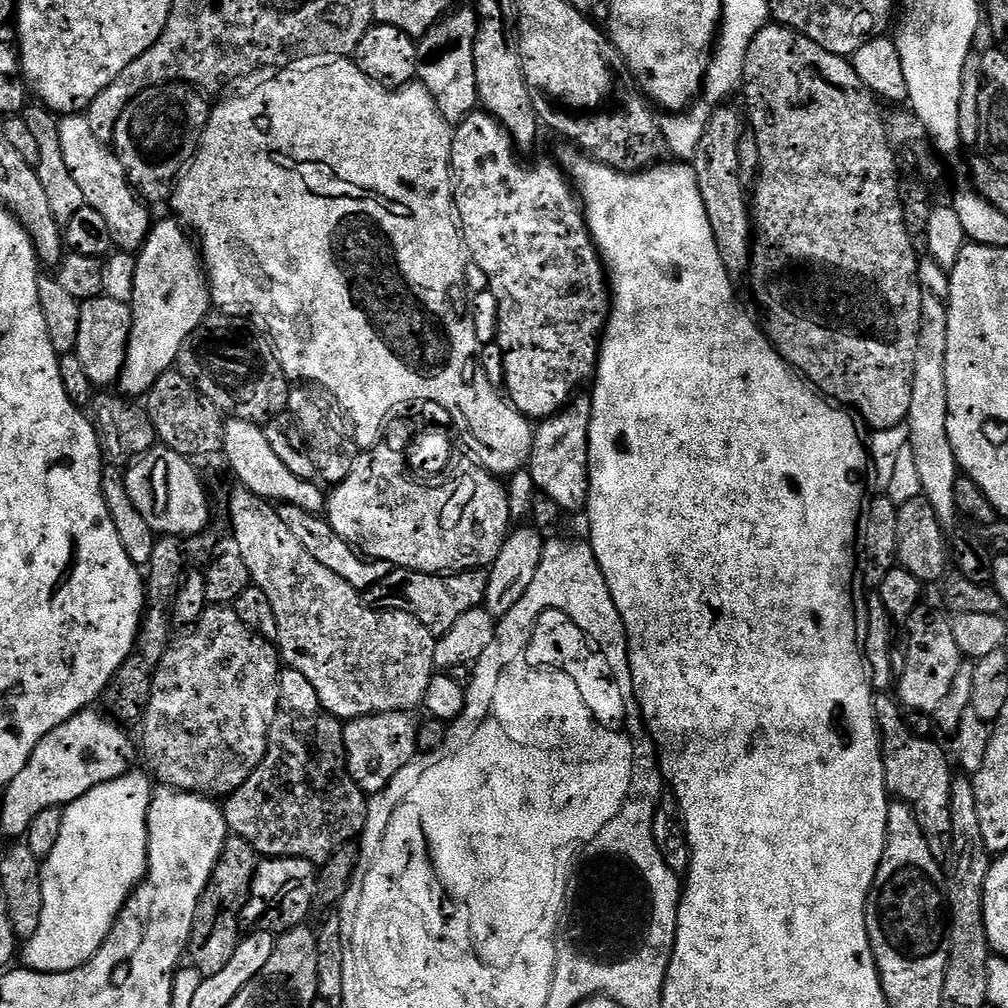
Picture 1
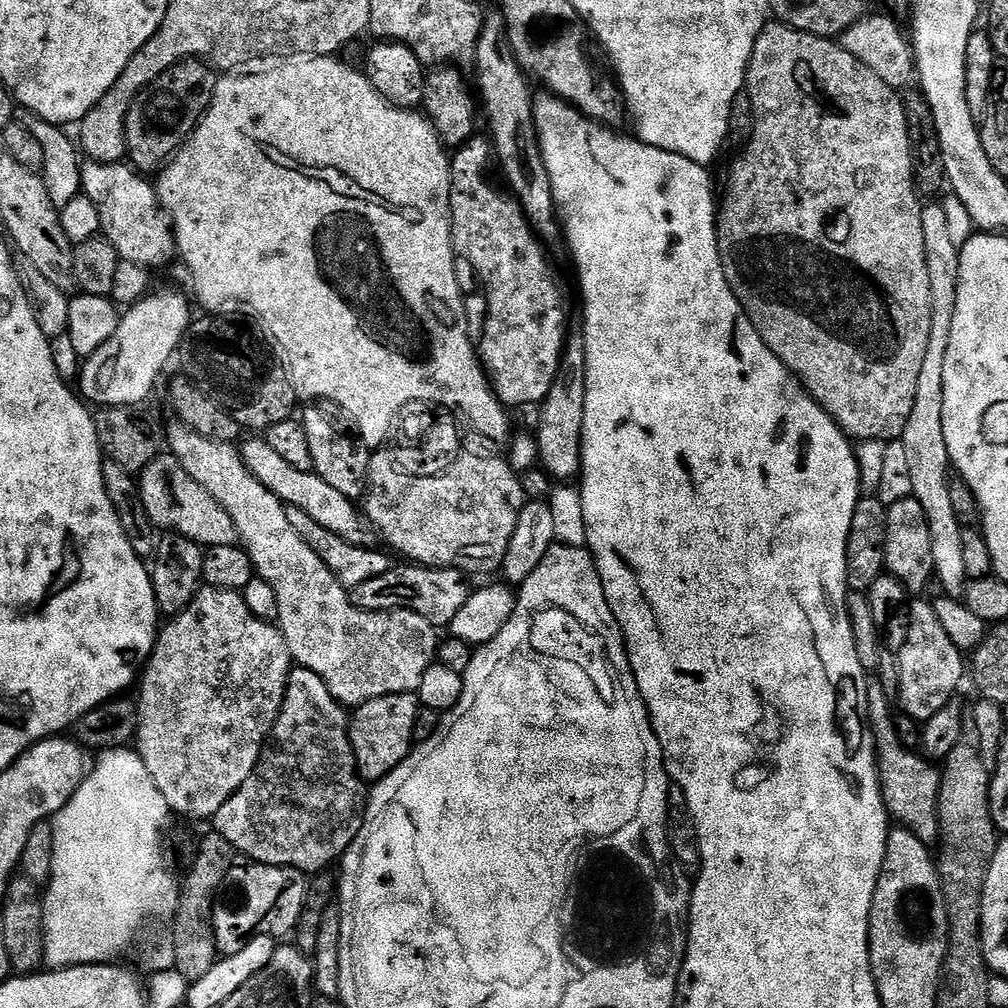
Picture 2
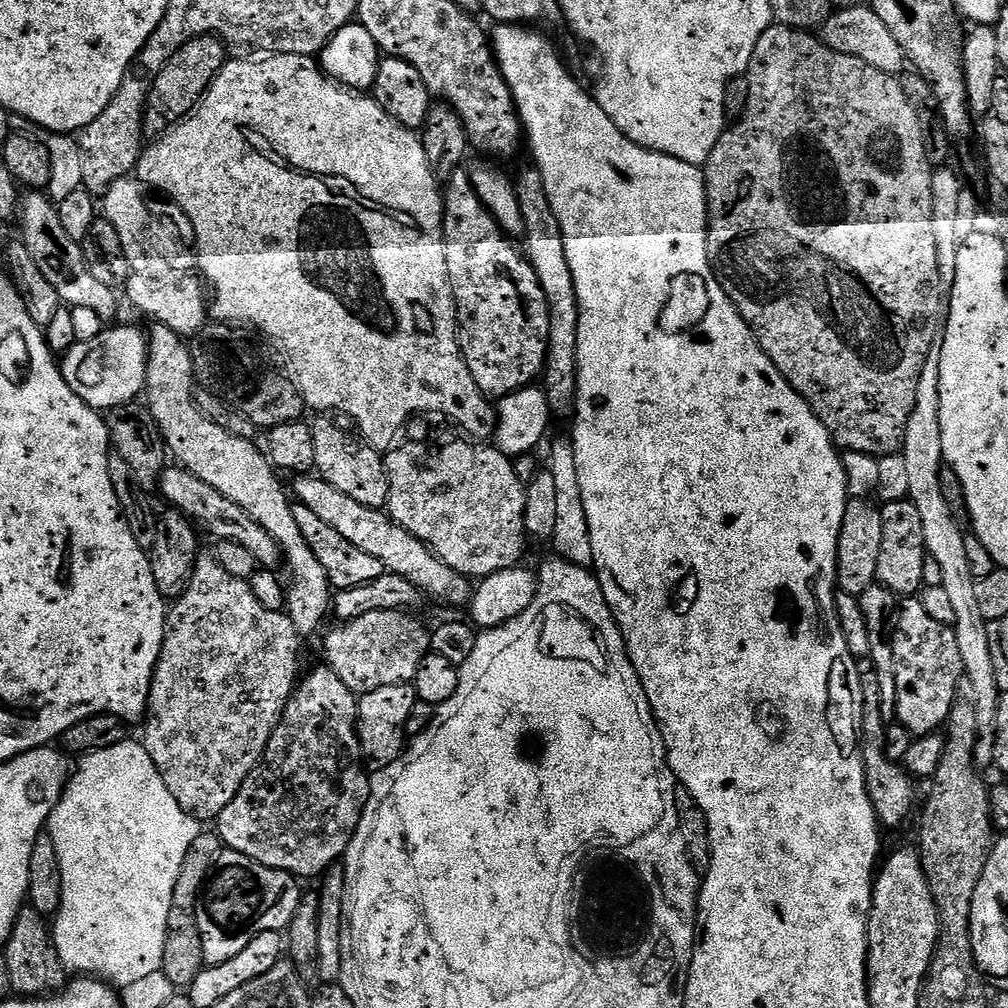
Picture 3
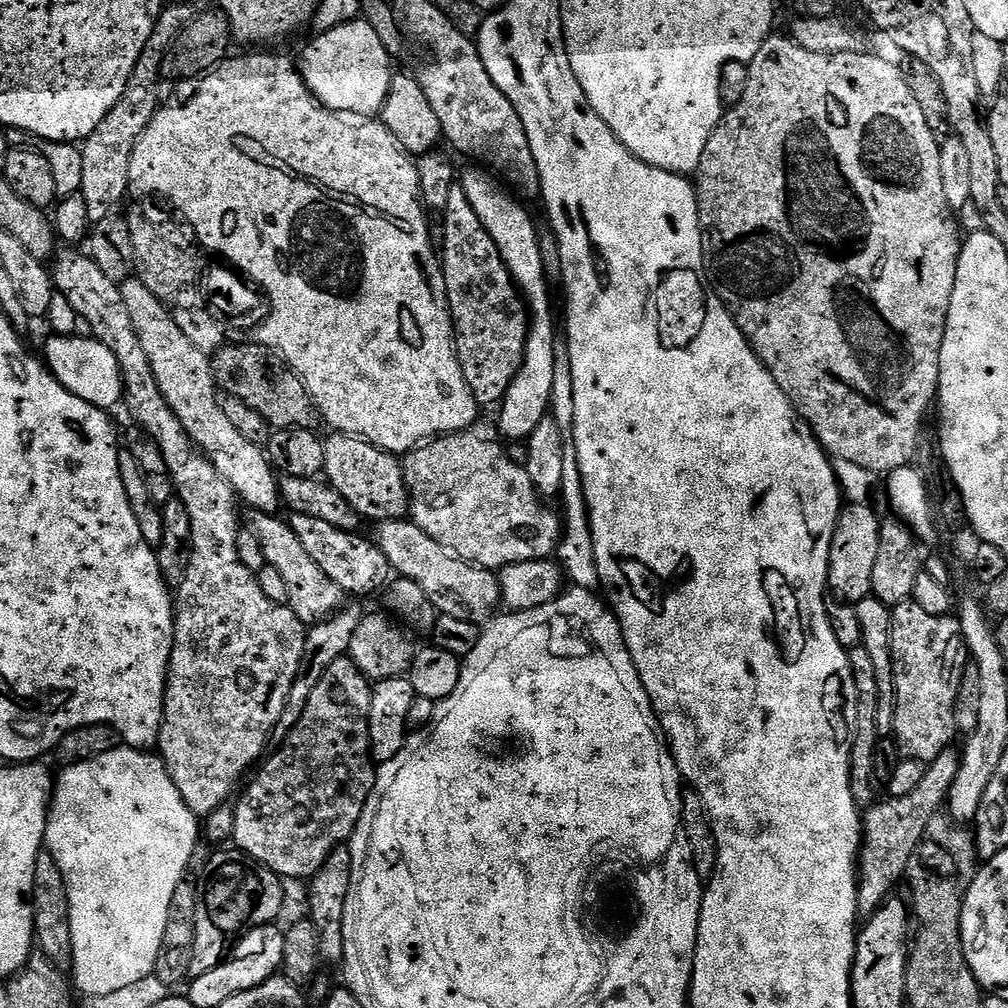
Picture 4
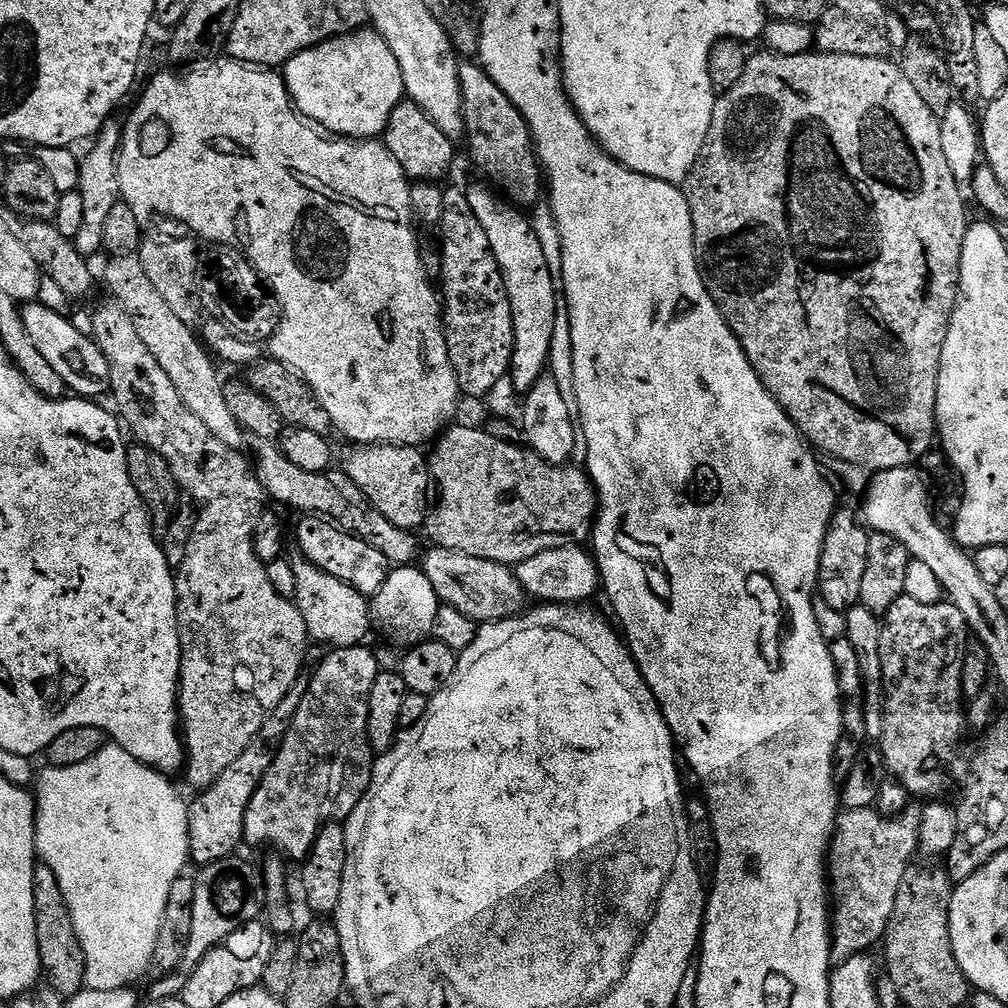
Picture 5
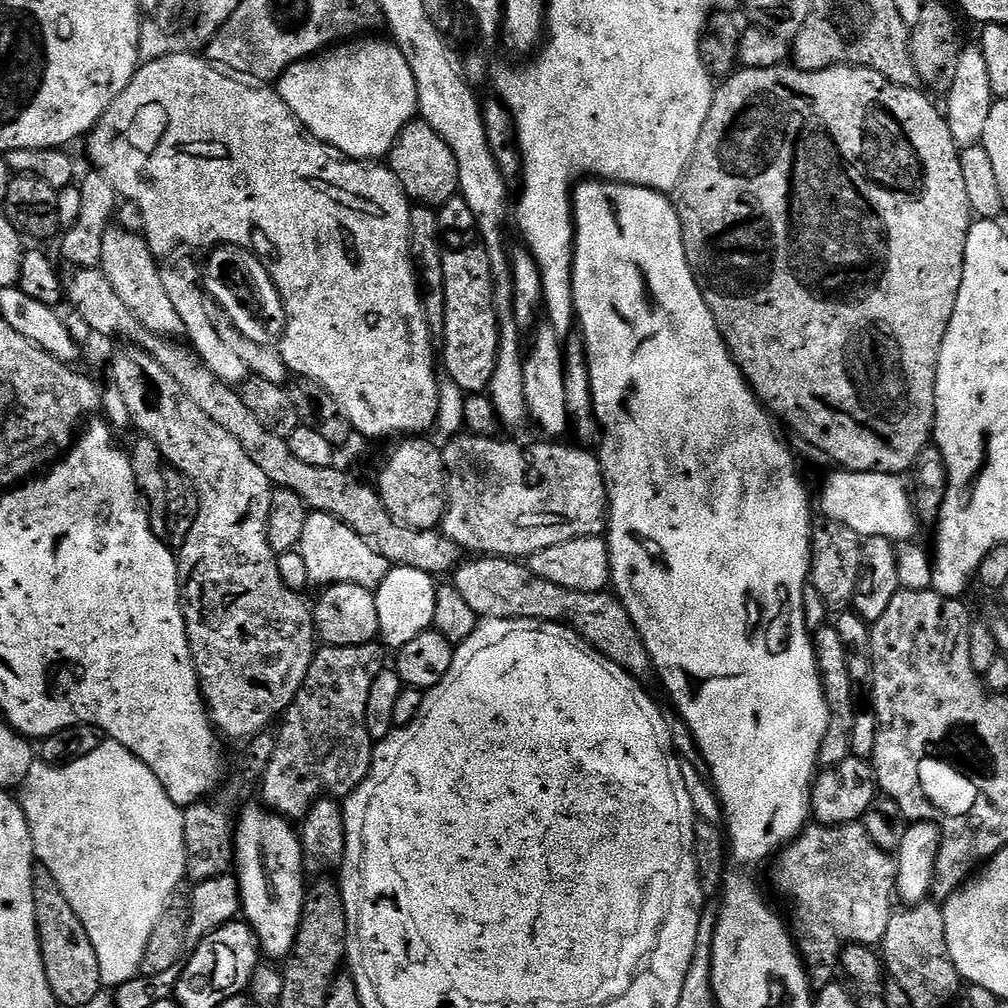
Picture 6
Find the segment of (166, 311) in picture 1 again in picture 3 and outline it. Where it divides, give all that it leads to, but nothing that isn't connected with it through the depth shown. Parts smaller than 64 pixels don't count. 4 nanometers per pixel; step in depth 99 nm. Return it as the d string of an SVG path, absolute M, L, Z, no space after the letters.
M136 328L103 330L94 338L77 342L62 356L62 371L70 390L91 408L123 408L145 391L148 364L148 341Z

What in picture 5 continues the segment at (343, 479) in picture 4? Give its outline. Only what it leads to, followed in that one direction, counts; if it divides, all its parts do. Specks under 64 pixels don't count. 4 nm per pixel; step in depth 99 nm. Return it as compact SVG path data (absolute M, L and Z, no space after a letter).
M357 444L349 449L342 471L358 490L362 490L365 501L390 518L394 526L409 530L420 530L423 524L425 527L434 500L429 457L425 453L423 456L419 447L411 448L405 444Z

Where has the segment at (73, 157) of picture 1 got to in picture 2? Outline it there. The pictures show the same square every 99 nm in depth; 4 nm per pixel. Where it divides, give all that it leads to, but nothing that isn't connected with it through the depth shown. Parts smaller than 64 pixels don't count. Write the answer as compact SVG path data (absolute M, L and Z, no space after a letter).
M88 162L83 165L80 182L83 195L88 196L94 206L98 206L103 238L112 244L120 259L155 270L159 264L164 264L171 256L177 255L176 233L172 230L172 219L156 197L153 181L143 180L139 175L143 176L124 162Z

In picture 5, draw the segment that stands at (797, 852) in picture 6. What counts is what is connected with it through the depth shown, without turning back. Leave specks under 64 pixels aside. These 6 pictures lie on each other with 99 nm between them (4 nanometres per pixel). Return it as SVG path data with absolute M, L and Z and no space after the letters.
M910 804L893 818L885 818L873 807L847 809L837 817L826 864L835 904L832 912L832 961L835 965L865 955L888 931L902 878L919 851L922 812L920 806Z

